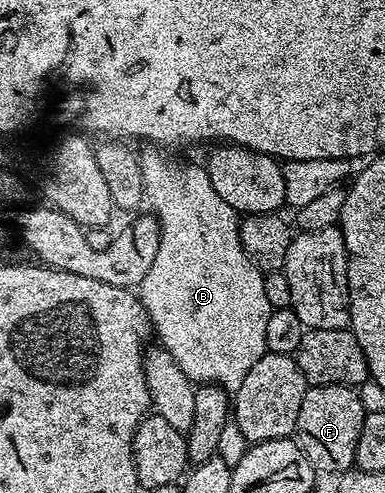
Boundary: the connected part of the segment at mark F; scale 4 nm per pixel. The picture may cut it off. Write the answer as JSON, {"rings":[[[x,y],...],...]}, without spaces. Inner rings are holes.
{"rings":[[[308,386],[305,400],[301,400],[301,412],[297,412],[297,424],[293,435],[301,452],[311,467],[320,475],[343,476],[355,465],[357,440],[361,436],[361,424],[369,413],[359,399],[360,391],[354,386]]]}

